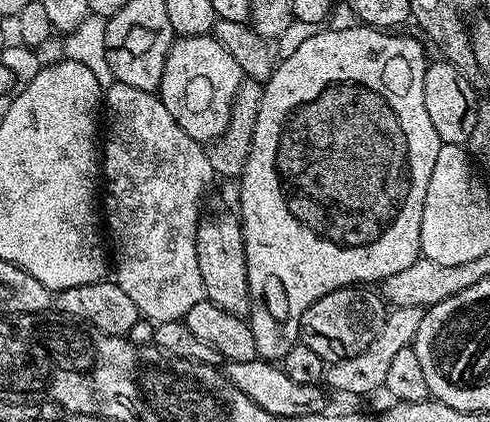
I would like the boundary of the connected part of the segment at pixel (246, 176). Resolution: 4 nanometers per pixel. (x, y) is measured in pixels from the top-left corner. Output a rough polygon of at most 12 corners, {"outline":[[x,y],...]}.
{"outline":[[331,28],[238,177],[256,357],[420,259],[411,36]]}

